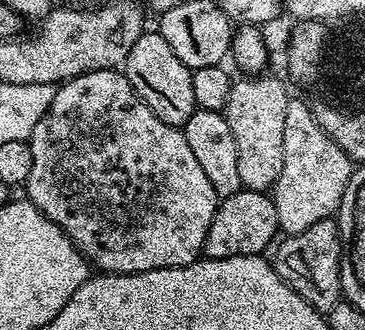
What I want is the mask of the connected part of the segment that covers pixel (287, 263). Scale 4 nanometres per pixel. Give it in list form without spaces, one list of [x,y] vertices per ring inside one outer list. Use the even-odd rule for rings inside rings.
[[[335,219],[319,220],[314,222],[314,226],[310,226],[310,230],[302,230],[295,234],[288,234],[280,240],[280,245],[274,257],[274,267],[276,273],[285,280],[290,287],[297,292],[304,301],[321,314],[326,314],[330,310],[334,310],[334,306],[341,303],[344,287],[340,281],[340,265],[342,257],[345,255],[346,248],[340,245],[340,228],[336,225]]]

